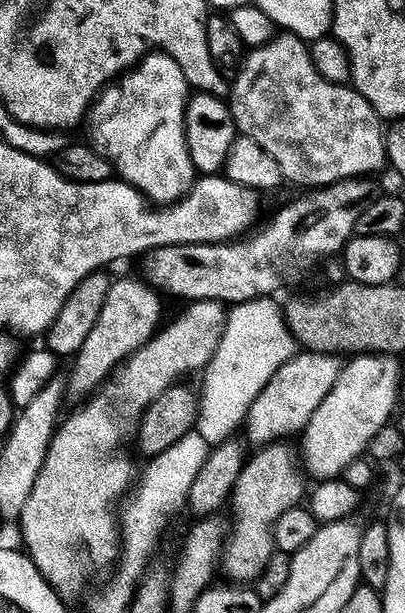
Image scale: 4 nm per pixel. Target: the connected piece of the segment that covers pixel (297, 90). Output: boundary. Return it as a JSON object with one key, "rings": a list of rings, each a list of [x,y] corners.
{"rings":[[[275,33],[270,41],[247,53],[233,75],[228,105],[237,133],[256,140],[256,144],[280,164],[280,172],[287,183],[306,186],[302,188],[331,186],[345,178],[373,175],[373,170],[387,165],[383,119],[353,85],[326,80],[310,59],[309,45],[294,33]]]}

